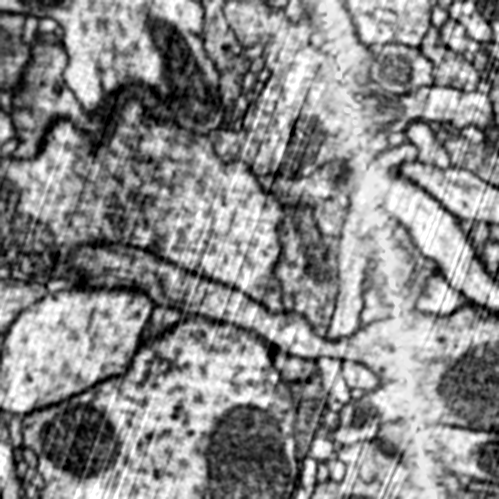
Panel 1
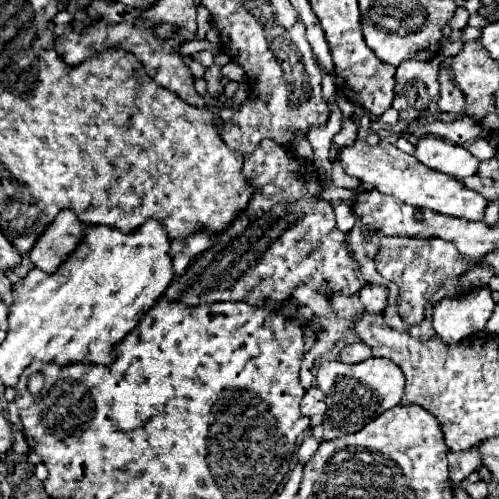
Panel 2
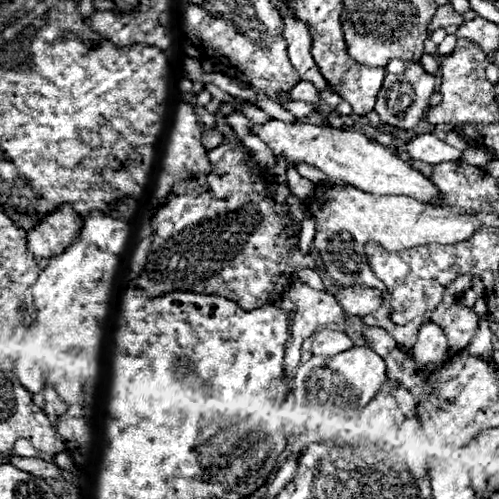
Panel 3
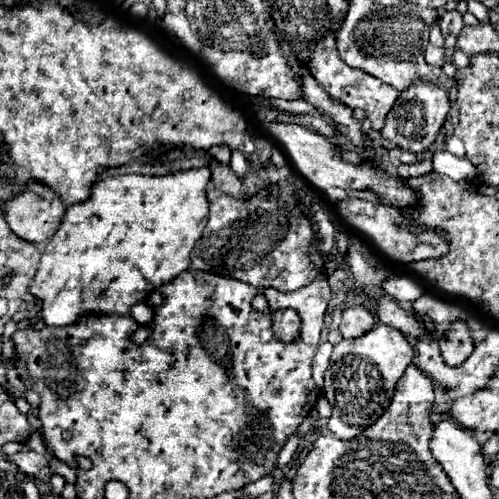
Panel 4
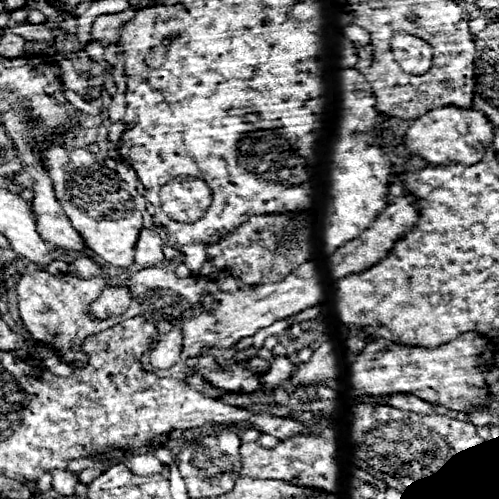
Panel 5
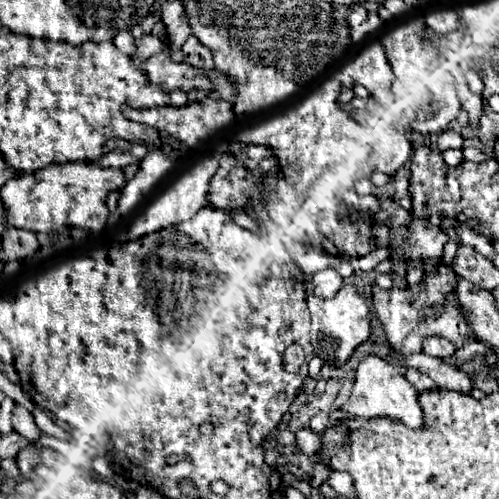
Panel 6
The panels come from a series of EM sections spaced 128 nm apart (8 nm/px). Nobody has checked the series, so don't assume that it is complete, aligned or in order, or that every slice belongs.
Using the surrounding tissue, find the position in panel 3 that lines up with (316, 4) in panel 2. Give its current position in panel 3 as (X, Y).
(296, 0)

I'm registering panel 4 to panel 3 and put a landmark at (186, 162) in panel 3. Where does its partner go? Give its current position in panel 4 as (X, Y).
(229, 152)

